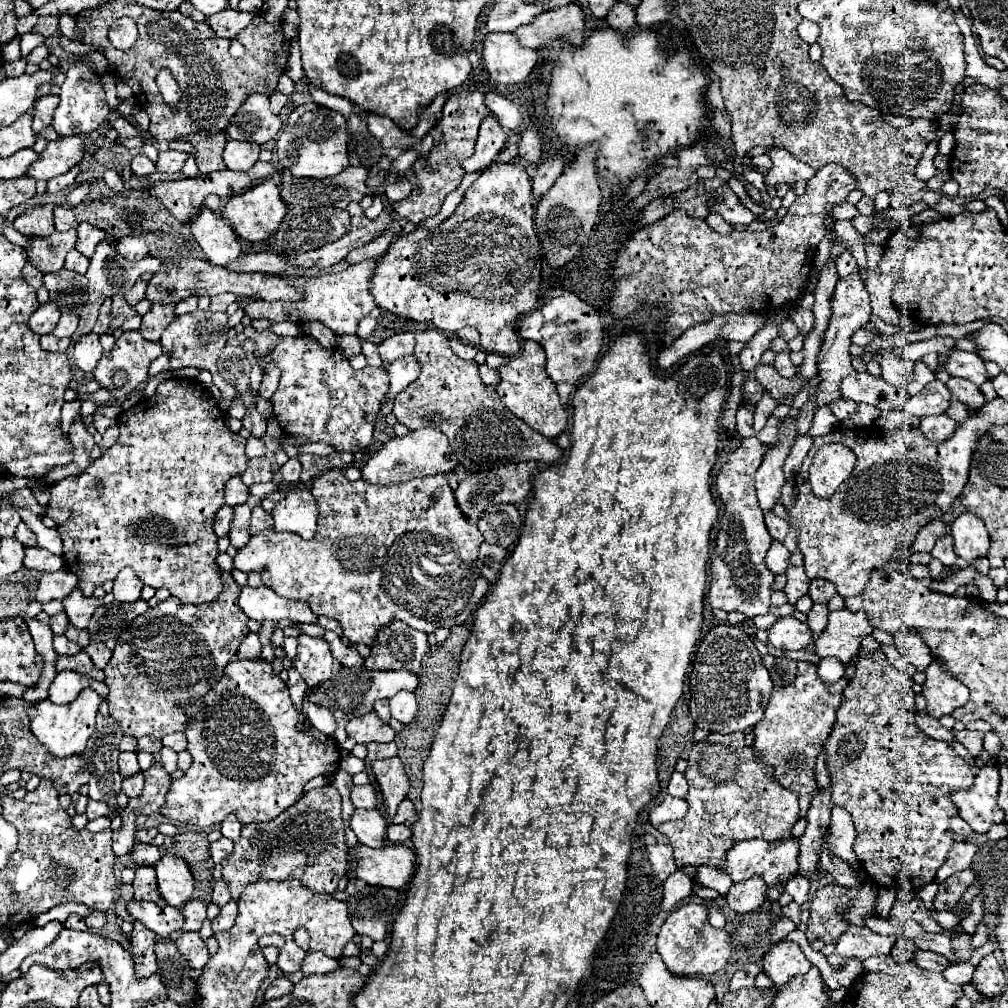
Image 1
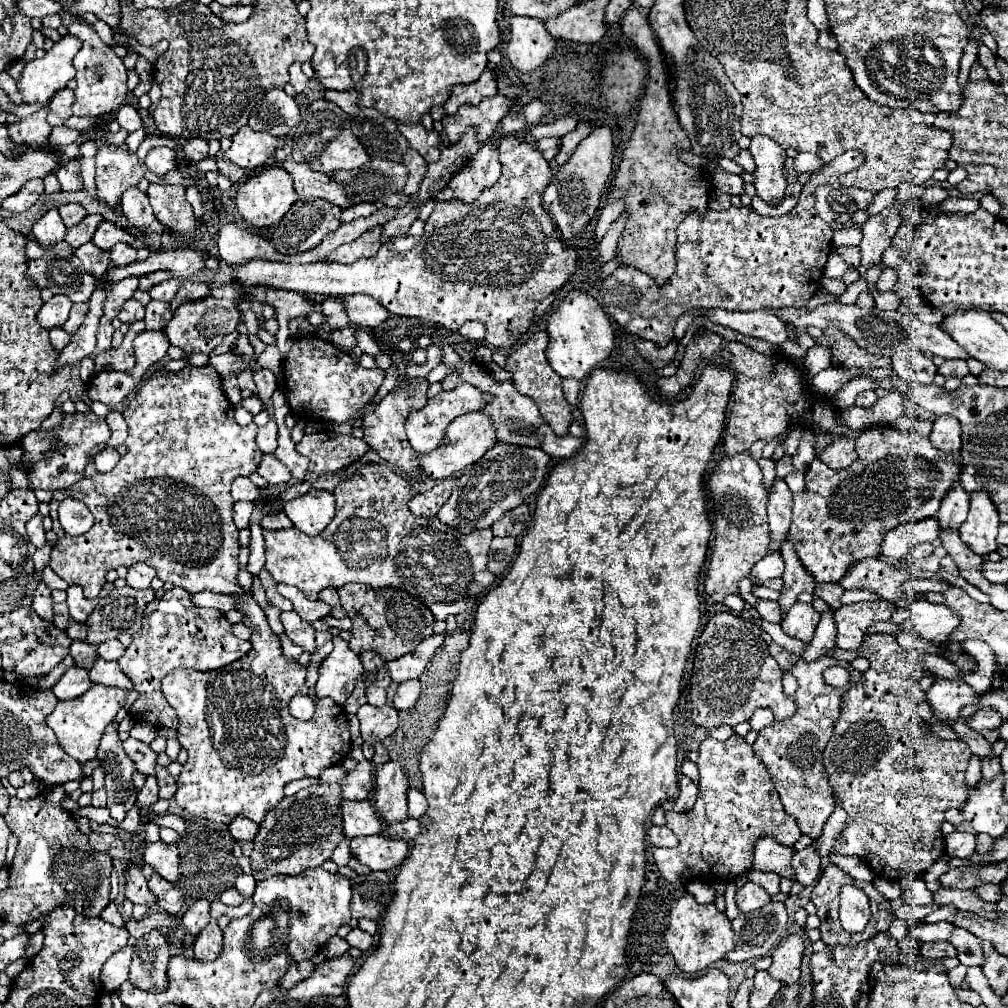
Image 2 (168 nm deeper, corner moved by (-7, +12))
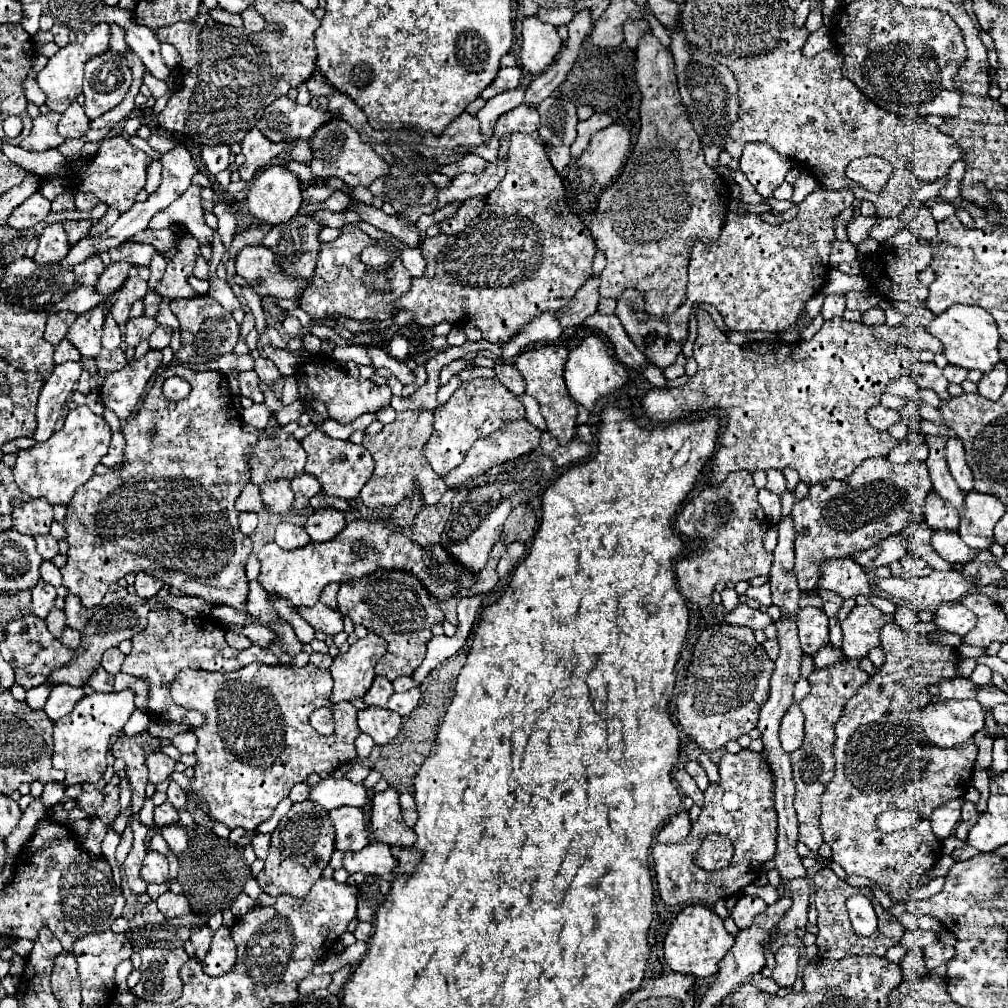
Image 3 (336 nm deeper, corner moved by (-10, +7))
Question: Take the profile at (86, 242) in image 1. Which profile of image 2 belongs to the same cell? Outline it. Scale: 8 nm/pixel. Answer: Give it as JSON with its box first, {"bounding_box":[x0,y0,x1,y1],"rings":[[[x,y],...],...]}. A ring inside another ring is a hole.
{"bounding_box":[93,220,135,250],"rings":[[[103,220],[103,222],[97,226],[95,234],[93,234],[93,244],[99,246],[101,250],[111,250],[117,242],[127,242],[127,244],[133,246],[133,244],[135,244],[135,236],[131,236],[129,232],[121,230],[119,226],[115,226],[115,224]]]}

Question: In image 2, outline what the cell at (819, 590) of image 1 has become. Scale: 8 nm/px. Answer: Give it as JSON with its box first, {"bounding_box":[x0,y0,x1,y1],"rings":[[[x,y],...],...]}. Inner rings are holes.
{"bounding_box":[813,582,843,610],"rings":[[[821,582],[821,584],[815,586],[813,594],[819,596],[821,600],[825,600],[833,610],[837,610],[837,608],[841,606],[839,598],[841,598],[841,594],[843,594],[843,588],[841,588],[839,582]]]}

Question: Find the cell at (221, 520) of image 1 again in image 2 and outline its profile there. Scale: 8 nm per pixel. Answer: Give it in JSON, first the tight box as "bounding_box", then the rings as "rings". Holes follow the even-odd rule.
{"bounding_box":[233,502,253,528],"rings":[[[235,502],[235,506],[233,506],[233,522],[235,522],[237,528],[247,528],[249,526],[251,510],[253,510],[253,502]]]}

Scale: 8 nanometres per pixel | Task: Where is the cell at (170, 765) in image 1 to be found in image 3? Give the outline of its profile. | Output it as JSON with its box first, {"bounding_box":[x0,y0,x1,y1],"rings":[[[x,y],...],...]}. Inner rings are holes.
{"bounding_box":[172,731,196,753],"rings":[[[188,731],[188,733],[180,733],[180,735],[176,735],[174,739],[172,739],[172,745],[180,751],[180,753],[194,753],[194,749],[196,749],[196,735],[192,733],[192,731]]]}

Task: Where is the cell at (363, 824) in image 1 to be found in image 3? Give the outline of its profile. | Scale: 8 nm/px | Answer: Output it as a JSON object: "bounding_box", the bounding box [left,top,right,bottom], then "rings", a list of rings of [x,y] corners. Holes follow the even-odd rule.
{"bounding_box":[330,807,370,853],"rings":[[[338,807],[330,811],[334,827],[334,847],[342,853],[360,851],[370,843],[370,833],[364,823],[364,811],[358,807]]]}

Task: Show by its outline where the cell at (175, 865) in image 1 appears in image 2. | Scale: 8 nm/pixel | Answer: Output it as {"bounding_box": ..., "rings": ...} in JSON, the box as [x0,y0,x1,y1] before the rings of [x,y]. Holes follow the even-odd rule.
{"bounding_box":[143,842,179,884],"rings":[[[165,842],[147,844],[143,862],[151,864],[165,880],[177,884],[177,880],[179,880],[179,848],[177,848],[177,844],[165,844]]]}

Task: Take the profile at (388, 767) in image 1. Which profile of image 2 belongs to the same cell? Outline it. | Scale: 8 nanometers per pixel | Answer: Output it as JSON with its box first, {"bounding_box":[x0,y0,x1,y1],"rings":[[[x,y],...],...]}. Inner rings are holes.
{"bounding_box":[375,760,411,824],"rings":[[[389,760],[375,766],[375,806],[385,822],[393,824],[395,820],[407,818],[407,788],[411,782],[403,772],[401,762]]]}

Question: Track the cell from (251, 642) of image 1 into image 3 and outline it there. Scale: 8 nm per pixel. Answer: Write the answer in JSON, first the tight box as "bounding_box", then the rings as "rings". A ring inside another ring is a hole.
{"bounding_box":[226,631,252,649],"rings":[[[226,631],[226,643],[232,647],[232,649],[248,649],[252,645],[252,641],[240,633],[234,633],[234,631]]]}

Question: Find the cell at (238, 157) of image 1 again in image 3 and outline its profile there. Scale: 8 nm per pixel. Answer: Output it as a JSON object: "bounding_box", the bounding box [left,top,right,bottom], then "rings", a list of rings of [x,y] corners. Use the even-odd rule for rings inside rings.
{"bounding_box":[238,129,284,181],"rings":[[[252,129],[242,141],[242,153],[246,157],[246,163],[238,169],[240,177],[244,181],[250,181],[262,167],[266,167],[282,151],[284,151],[282,141],[274,143],[268,137],[264,137],[258,129]]]}

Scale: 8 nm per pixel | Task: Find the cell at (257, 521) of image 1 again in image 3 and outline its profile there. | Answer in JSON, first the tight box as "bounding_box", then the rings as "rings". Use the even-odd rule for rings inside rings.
{"bounding_box":[274,523,310,549],"rings":[[[280,523],[278,527],[276,527],[276,537],[274,537],[274,541],[276,541],[276,545],[280,545],[282,549],[302,549],[304,545],[308,545],[310,543],[310,537],[308,537],[308,533],[302,529],[302,527],[298,527],[298,525],[292,525],[292,523]]]}

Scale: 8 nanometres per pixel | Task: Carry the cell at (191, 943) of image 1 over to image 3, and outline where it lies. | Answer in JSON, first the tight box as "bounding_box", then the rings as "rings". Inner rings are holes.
{"bounding_box":[202,927,236,977],"rings":[[[220,927],[214,933],[210,953],[206,955],[206,961],[202,961],[202,969],[210,977],[220,977],[230,973],[230,969],[236,963],[236,943],[230,937],[230,929]]]}

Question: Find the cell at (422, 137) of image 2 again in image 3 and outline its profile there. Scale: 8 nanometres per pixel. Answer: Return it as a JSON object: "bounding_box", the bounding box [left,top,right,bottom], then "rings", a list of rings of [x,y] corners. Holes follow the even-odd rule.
{"bounding_box":[442,155,486,177],"rings":[[[466,155],[462,157],[462,161],[454,163],[454,165],[448,165],[448,167],[442,167],[442,173],[448,175],[448,177],[456,177],[460,173],[482,173],[486,169],[486,161],[478,155]]]}

